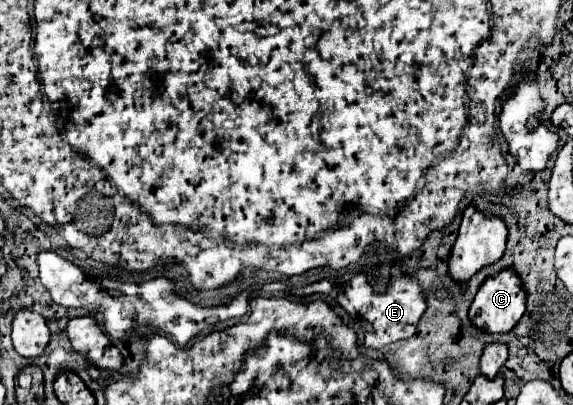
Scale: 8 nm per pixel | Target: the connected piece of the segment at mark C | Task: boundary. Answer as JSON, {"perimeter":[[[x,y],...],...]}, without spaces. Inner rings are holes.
{"perimeter":[[[505,268],[485,278],[473,300],[469,316],[477,328],[483,328],[491,334],[501,334],[501,332],[509,332],[521,320],[521,316],[525,314],[525,302],[527,302],[527,292],[519,280],[519,274],[513,268]]]}

